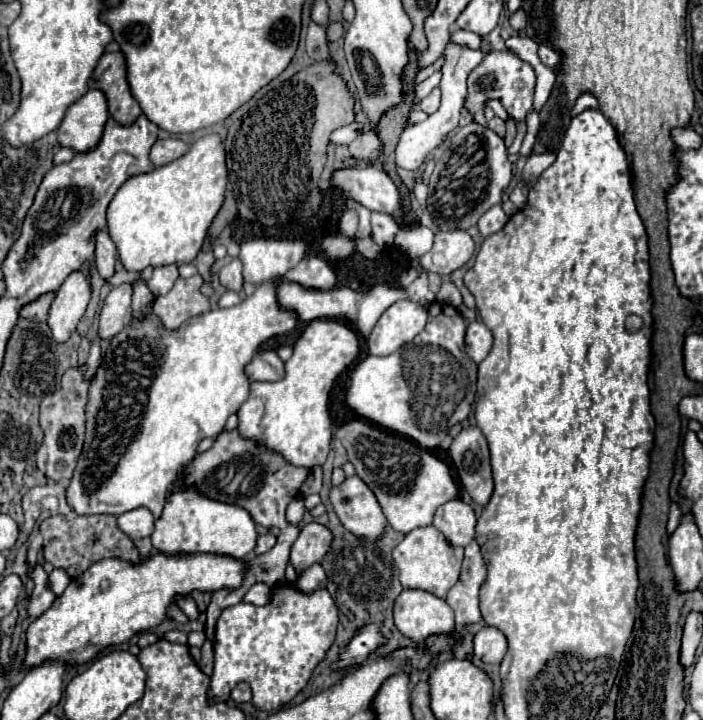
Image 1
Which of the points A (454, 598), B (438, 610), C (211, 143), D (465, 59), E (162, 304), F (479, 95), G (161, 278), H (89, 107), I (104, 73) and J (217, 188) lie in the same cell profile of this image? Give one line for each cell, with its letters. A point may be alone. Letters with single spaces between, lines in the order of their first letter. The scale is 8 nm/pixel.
A
B
C J
D
E
F
G
H
I

